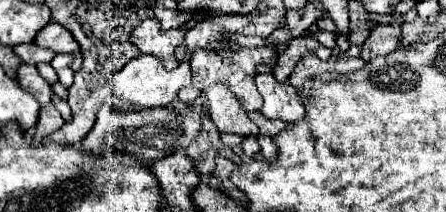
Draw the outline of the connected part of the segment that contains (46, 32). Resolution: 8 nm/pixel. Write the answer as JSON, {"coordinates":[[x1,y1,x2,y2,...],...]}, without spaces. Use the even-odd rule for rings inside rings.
{"coordinates":[[49,22,35,38,35,42,43,48,49,48,53,52,71,52,75,54,73,62,71,62,71,68,73,70,79,70,81,62,83,62,83,56,81,56,81,48,77,44,77,40,73,38,73,34,67,34,67,28,63,28,61,24,57,22]]}

